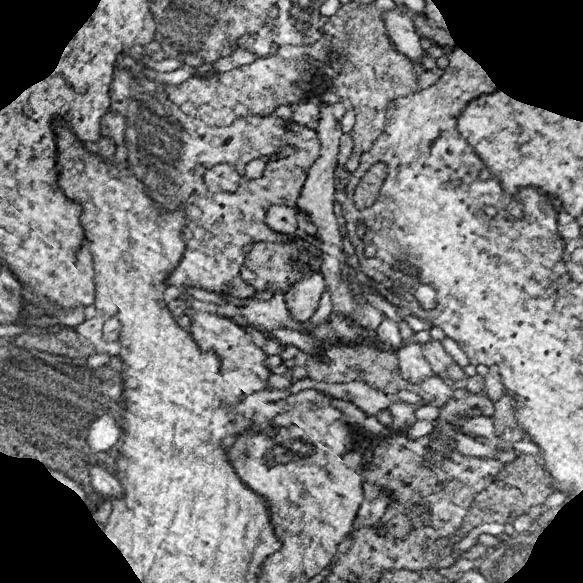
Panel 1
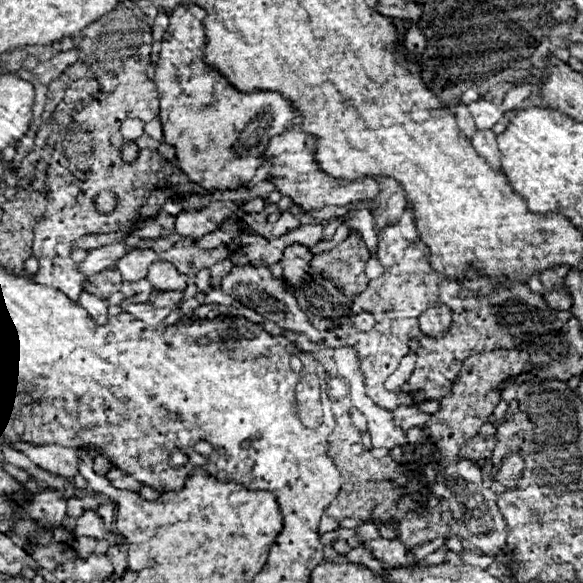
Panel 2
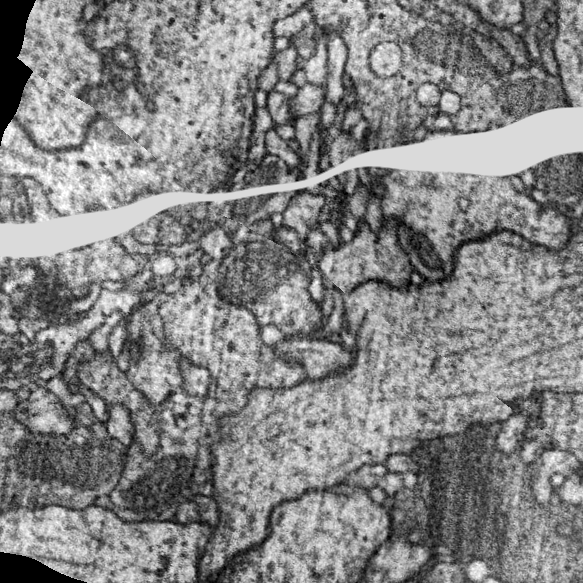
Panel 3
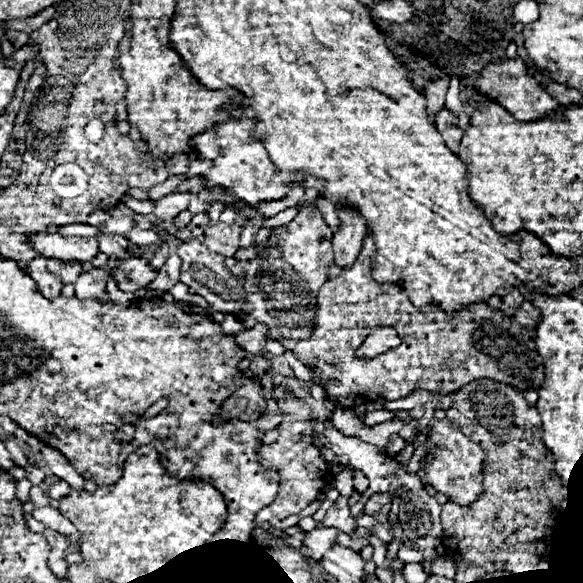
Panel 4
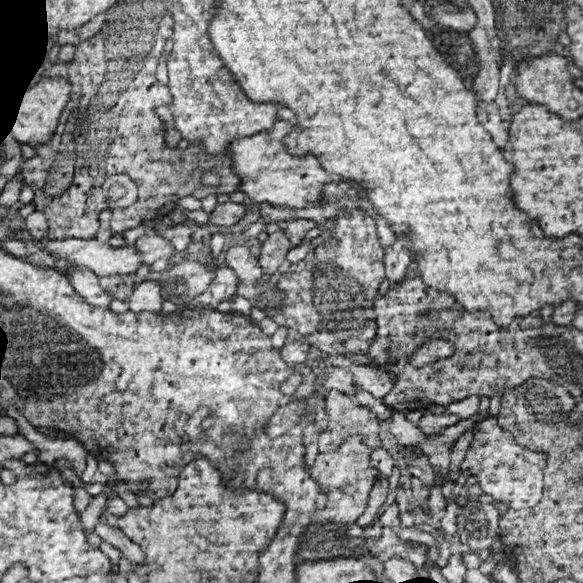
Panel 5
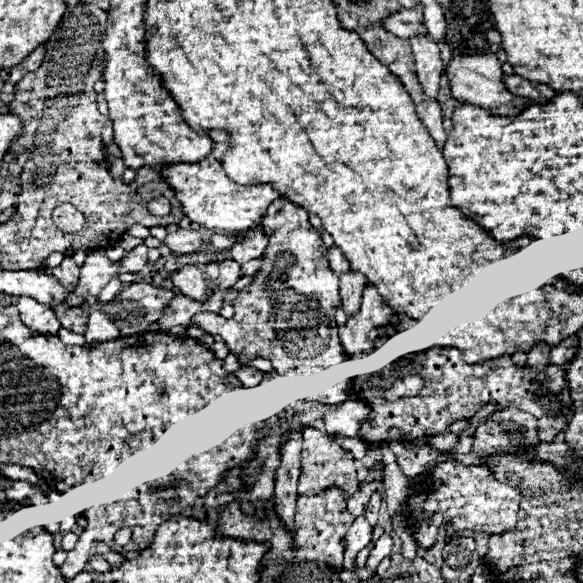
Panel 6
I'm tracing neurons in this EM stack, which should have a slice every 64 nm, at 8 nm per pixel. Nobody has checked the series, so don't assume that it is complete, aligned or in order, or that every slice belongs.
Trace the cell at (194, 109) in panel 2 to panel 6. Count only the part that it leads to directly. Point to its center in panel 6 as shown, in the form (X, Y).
(149, 128)

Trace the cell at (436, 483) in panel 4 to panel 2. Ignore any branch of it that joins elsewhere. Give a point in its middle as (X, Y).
(509, 475)

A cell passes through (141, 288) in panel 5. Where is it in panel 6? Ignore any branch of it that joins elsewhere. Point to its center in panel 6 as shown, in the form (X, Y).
(100, 330)

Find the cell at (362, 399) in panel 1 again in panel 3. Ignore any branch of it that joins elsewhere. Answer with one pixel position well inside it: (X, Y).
(340, 151)

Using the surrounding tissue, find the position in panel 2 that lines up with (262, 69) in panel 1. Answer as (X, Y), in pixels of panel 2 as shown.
(466, 427)

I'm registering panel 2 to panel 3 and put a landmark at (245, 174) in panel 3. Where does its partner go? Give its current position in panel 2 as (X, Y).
(247, 312)

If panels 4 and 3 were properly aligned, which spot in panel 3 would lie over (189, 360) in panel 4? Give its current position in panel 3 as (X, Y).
(185, 147)

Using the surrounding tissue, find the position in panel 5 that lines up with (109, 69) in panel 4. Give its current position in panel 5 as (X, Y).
(155, 79)

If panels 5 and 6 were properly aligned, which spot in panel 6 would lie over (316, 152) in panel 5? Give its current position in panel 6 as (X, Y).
(261, 173)

